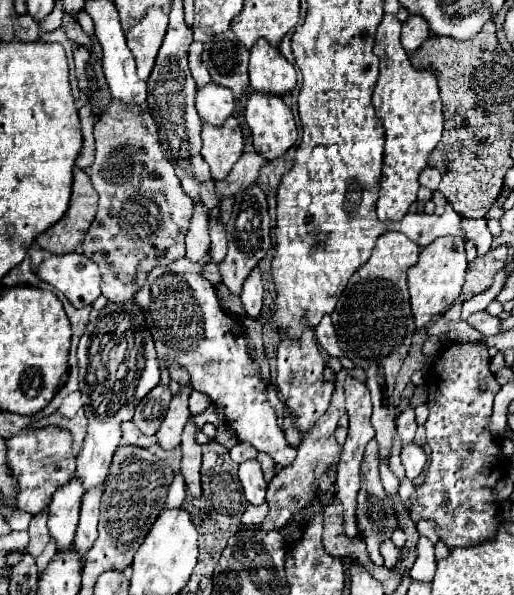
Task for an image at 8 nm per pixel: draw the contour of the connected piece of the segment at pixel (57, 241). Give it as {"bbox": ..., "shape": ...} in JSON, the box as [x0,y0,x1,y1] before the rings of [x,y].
{"bbox":[37,168,97,254],"shape":[[[75,168],[73,176],[75,178],[73,178],[73,194],[69,210],[55,226],[51,226],[47,232],[43,232],[37,238],[37,244],[51,254],[75,252],[95,218],[97,192],[87,172]]]}

